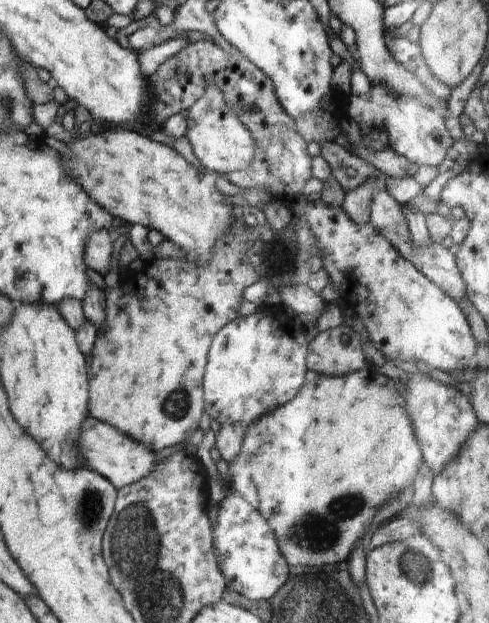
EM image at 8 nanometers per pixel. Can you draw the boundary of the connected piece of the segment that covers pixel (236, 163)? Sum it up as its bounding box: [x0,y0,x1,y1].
[186,81,255,174]

